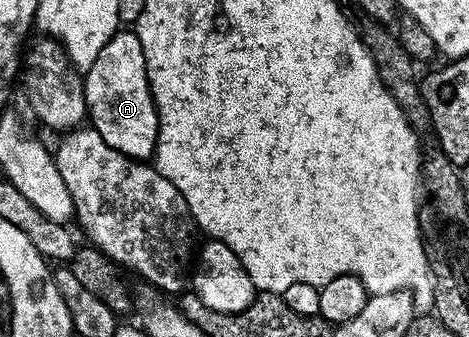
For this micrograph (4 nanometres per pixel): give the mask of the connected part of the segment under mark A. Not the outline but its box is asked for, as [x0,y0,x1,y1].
[83,30,159,162]

